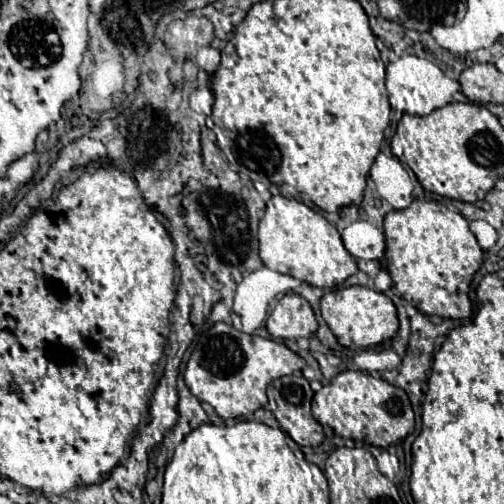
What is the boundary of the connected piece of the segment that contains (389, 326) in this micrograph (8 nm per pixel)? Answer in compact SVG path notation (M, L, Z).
M349 286L325 292L325 296L321 298L321 314L331 332L337 336L339 344L347 348L351 348L353 344L361 348L377 346L385 340L391 340L399 330L397 308L391 298L387 298L383 292L365 286Z

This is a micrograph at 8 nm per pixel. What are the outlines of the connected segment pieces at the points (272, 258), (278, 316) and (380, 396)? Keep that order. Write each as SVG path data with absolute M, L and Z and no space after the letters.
M273 196L267 202L265 216L259 222L259 256L267 268L277 270L281 274L289 274L315 288L341 286L349 276L357 274L357 270L359 270L355 258L345 250L337 228L333 224L329 224L319 212L313 212L309 206L305 206L303 202L299 202L295 198L285 198L285 196Z
M285 294L267 318L267 330L273 338L309 338L317 332L317 328L319 324L311 304L299 294Z
M345 370L339 372L329 384L313 396L313 416L319 424L327 424L341 438L351 438L357 444L387 448L397 440L403 440L415 428L415 416L405 390L391 386L381 378L373 378L367 372Z

